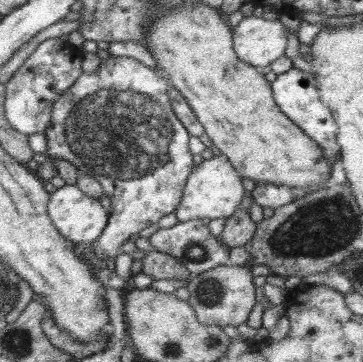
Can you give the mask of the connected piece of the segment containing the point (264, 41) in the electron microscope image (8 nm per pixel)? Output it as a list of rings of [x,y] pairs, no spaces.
[[[250,16],[232,28],[233,48],[238,58],[258,69],[284,56],[287,35],[280,20]]]

